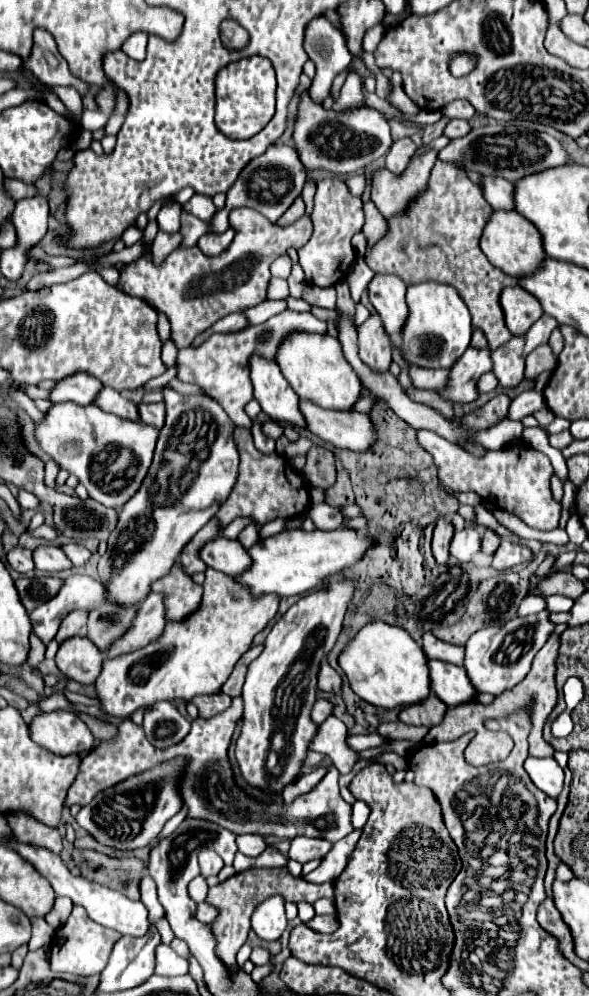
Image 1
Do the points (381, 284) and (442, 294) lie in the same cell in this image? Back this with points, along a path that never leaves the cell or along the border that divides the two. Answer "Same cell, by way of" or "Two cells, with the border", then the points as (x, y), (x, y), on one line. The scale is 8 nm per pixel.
Two cells, with the border (400, 339), (402, 336), (403, 329), (405, 328), (405, 323), (409, 318), (409, 306), (407, 305), (406, 300), (408, 286)

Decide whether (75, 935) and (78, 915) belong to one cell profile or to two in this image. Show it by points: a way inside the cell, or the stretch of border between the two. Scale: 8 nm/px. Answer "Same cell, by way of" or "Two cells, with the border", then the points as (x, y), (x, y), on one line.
Same cell, by way of (79, 925)

